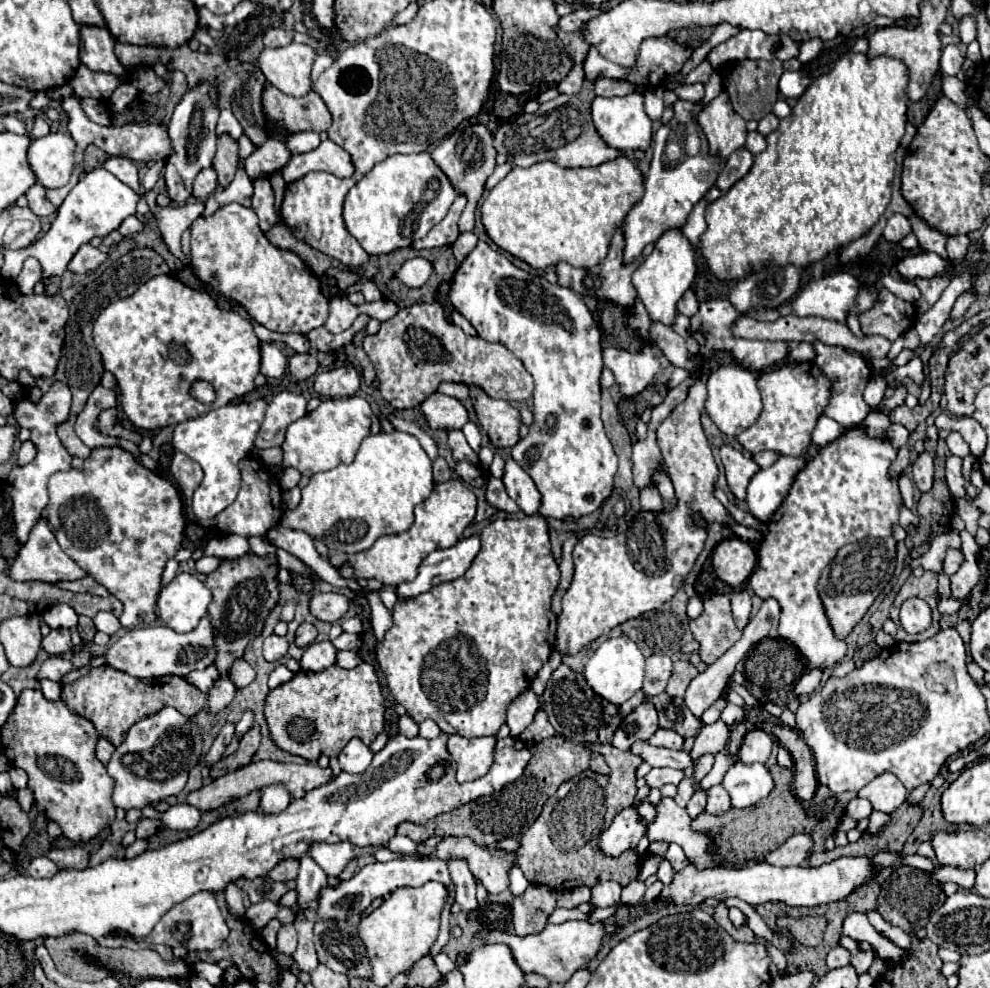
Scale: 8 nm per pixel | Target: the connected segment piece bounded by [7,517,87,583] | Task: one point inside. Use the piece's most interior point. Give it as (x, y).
(41, 559)

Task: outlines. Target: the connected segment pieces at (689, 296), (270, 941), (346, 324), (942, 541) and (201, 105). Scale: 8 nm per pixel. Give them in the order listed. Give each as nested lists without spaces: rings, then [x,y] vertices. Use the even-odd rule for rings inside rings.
[[[689,289],[683,297],[681,297],[681,301],[677,303],[677,311],[679,313],[683,313],[683,315],[687,315],[687,317],[691,317],[691,315],[695,315],[695,311],[697,311],[697,297],[695,297],[695,293]]]
[[[273,919],[269,925],[265,925],[265,929],[263,929],[263,941],[273,949],[275,947],[275,937],[277,937],[277,931],[279,931],[279,927],[281,927],[281,923],[277,921],[277,919]]]
[[[337,295],[329,301],[329,319],[325,321],[325,329],[331,333],[341,333],[349,329],[361,313],[367,313],[367,309],[355,307],[345,295]]]
[[[949,531],[945,535],[935,537],[931,541],[929,551],[923,557],[919,557],[916,560],[913,559],[909,562],[910,568],[914,569],[917,566],[921,566],[925,571],[939,573],[941,565],[943,565],[943,557],[945,557],[945,549],[947,547],[961,547],[961,537],[955,531]]]
[[[199,83],[195,89],[187,91],[179,105],[175,107],[175,113],[167,125],[167,135],[173,145],[173,153],[165,161],[165,185],[167,195],[175,203],[185,203],[191,197],[191,185],[201,169],[211,167],[213,155],[215,155],[215,123],[219,117],[219,107],[215,103],[215,95],[207,83]]]

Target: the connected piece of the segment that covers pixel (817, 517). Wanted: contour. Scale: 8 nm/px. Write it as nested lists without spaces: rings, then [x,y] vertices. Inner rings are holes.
[[[859,427],[849,429],[843,437],[823,447],[817,453],[817,457],[805,463],[805,467],[795,477],[789,495],[767,523],[769,531],[765,533],[759,545],[759,563],[749,579],[749,585],[761,599],[767,599],[767,595],[771,595],[779,601],[781,605],[779,637],[791,641],[799,649],[803,663],[809,671],[833,667],[845,657],[847,643],[833,635],[823,605],[819,603],[815,583],[821,575],[821,569],[827,567],[827,563],[831,563],[831,559],[843,545],[857,543],[863,537],[891,535],[891,525],[899,521],[899,505],[901,505],[897,479],[889,479],[889,465],[895,461],[895,457],[897,451],[891,447],[887,439],[869,439]]]

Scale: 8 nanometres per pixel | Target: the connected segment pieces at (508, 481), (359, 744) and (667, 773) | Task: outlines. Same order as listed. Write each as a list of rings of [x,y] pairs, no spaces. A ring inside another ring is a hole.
[[[509,457],[505,465],[503,483],[507,487],[509,497],[521,507],[525,515],[537,515],[541,507],[541,493],[537,491],[533,479]]]
[[[351,739],[339,755],[339,765],[347,773],[363,773],[369,767],[371,759],[373,759],[371,749],[363,741]]]
[[[663,767],[663,769],[651,769],[647,775],[645,775],[645,783],[649,787],[663,787],[665,783],[673,783],[673,785],[679,785],[679,781],[683,779],[683,771],[679,769],[669,769],[669,767]]]

